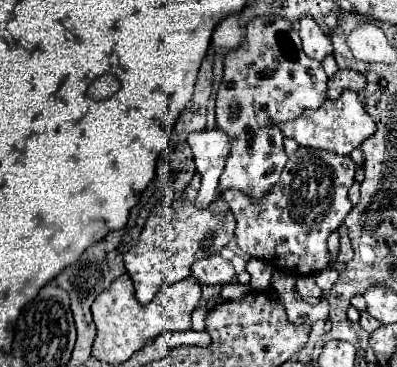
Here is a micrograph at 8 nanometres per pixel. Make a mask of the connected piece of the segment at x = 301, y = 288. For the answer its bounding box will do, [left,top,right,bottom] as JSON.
[296,277,322,297]

